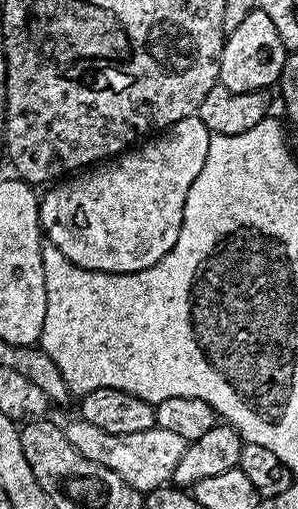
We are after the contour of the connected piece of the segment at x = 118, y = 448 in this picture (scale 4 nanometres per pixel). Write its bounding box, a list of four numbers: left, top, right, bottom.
[63,417,188,493]

